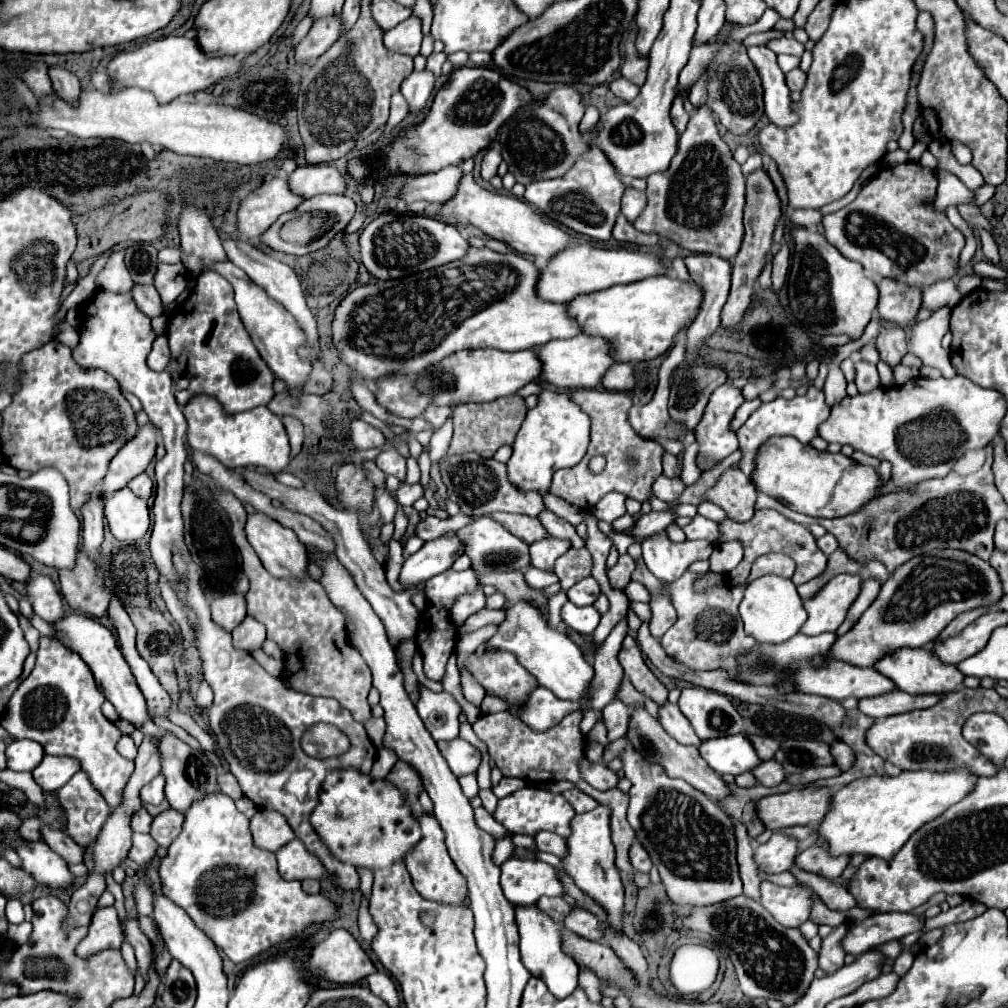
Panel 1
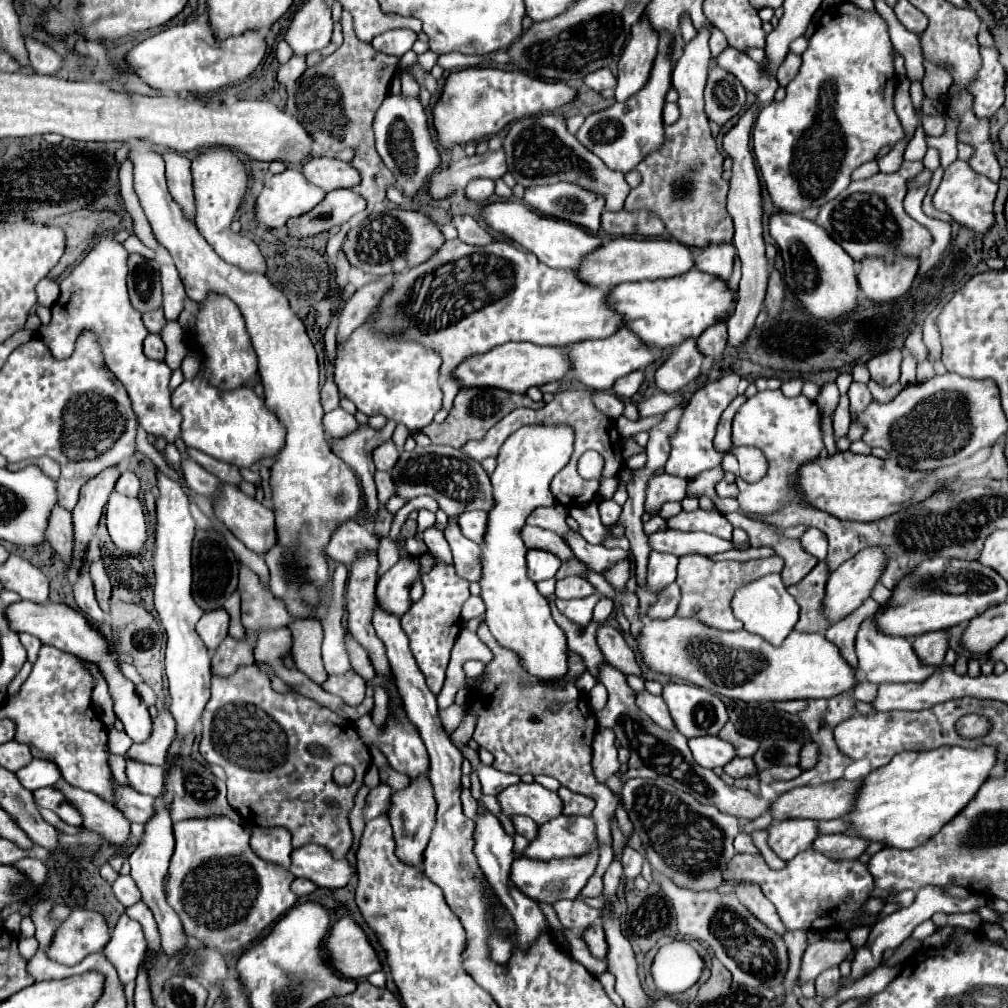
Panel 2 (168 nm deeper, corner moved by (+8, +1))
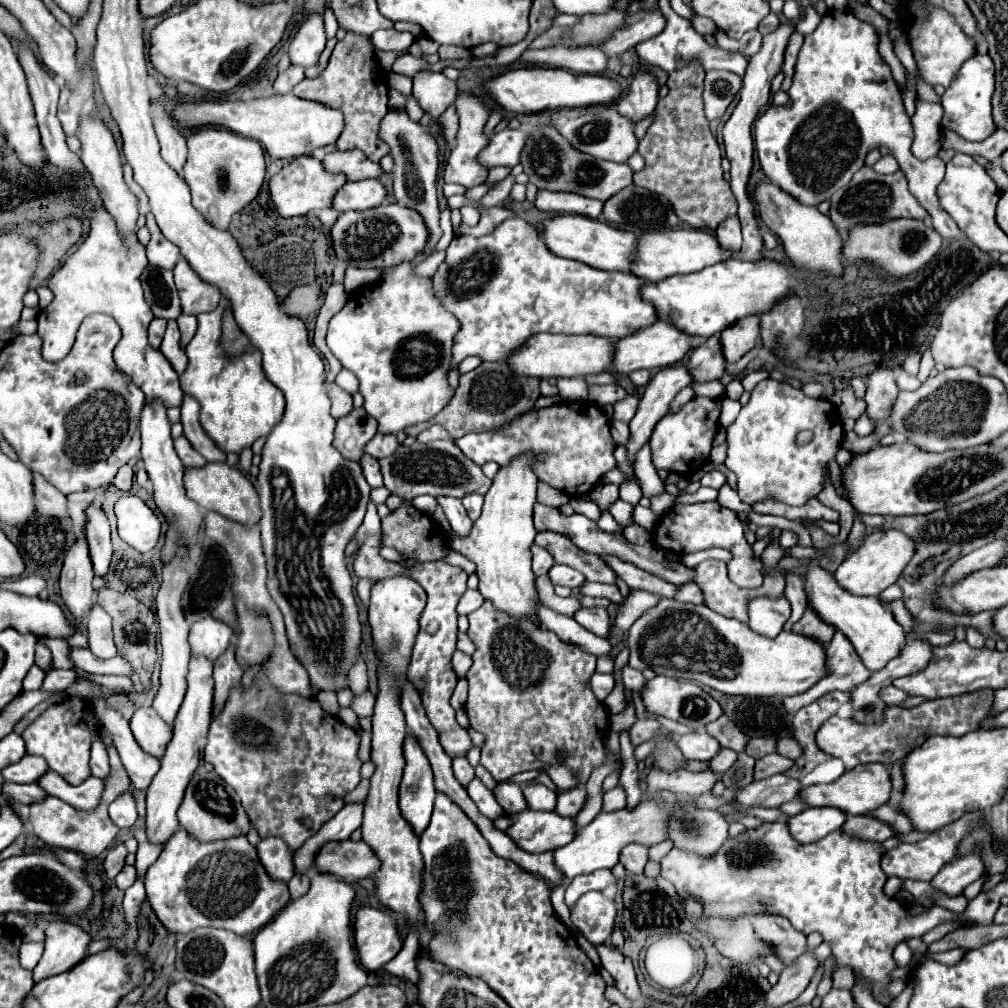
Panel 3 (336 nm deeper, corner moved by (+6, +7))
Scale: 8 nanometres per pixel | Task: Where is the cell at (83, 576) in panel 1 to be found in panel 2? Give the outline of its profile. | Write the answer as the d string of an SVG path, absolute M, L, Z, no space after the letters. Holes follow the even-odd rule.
M54 507L54 513L50 515L50 525L46 531L46 539L52 545L52 549L64 559L64 565L68 567L74 557L74 525L72 525L72 513Z

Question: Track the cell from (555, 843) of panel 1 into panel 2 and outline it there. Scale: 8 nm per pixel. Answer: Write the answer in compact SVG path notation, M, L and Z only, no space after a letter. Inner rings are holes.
M512 817L512 823L516 827L516 833L526 837L528 841L534 841L538 837L538 825L530 821L530 817Z

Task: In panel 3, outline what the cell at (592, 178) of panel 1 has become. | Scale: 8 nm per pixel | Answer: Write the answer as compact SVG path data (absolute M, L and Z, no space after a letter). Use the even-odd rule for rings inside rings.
M538 191L536 207L546 213L574 213L590 219L598 219L602 213L602 201L560 191Z

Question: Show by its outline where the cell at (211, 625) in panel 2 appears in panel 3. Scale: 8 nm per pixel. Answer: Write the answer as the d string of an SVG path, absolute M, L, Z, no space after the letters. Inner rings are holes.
M204 617L192 623L190 627L190 635L188 635L190 653L194 657L202 655L214 663L228 649L232 635L234 631L226 623L220 623L212 617Z

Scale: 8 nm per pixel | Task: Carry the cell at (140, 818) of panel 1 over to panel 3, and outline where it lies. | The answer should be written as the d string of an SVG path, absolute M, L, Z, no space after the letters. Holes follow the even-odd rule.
M68 699L60 705L46 709L46 713L42 713L34 723L26 727L26 731L22 733L22 739L26 743L28 755L44 757L52 771L62 775L68 783L76 785L90 777L90 767L88 767L90 741L96 731L98 731L98 725L90 711L90 703L82 699Z

